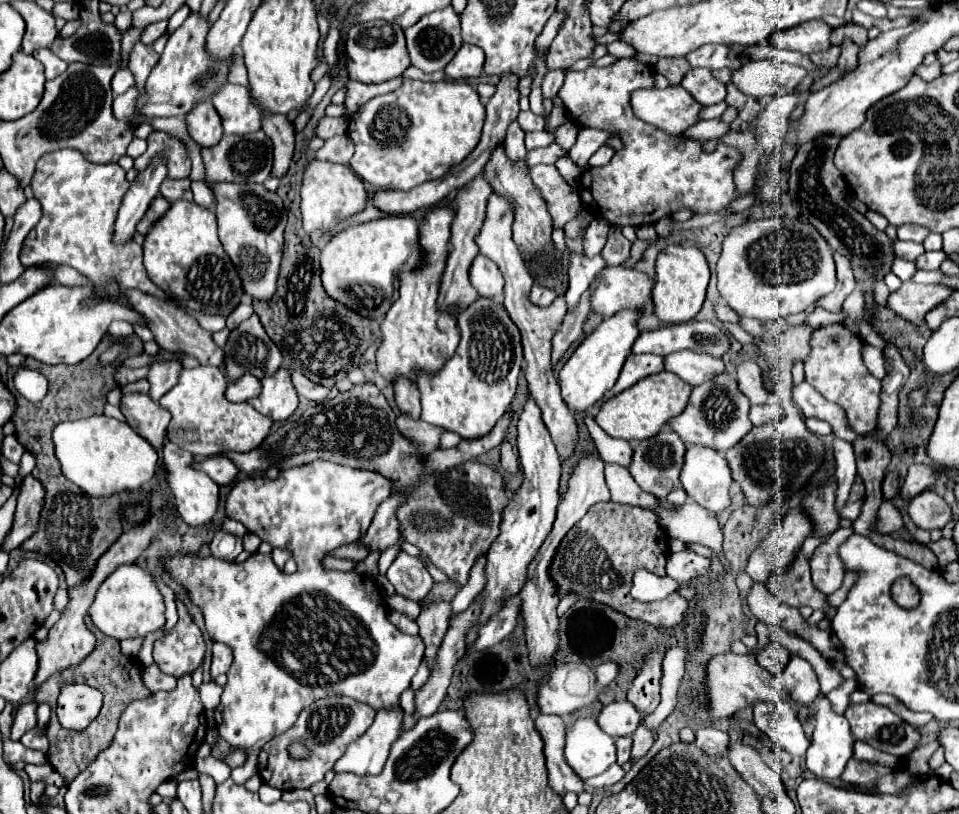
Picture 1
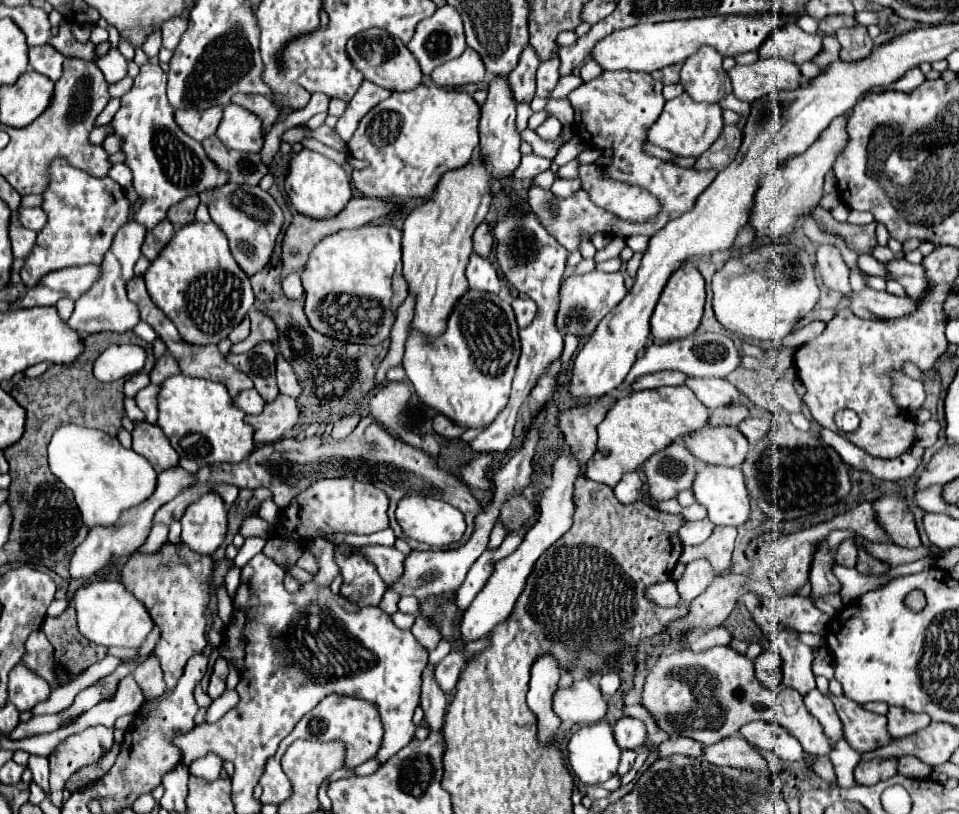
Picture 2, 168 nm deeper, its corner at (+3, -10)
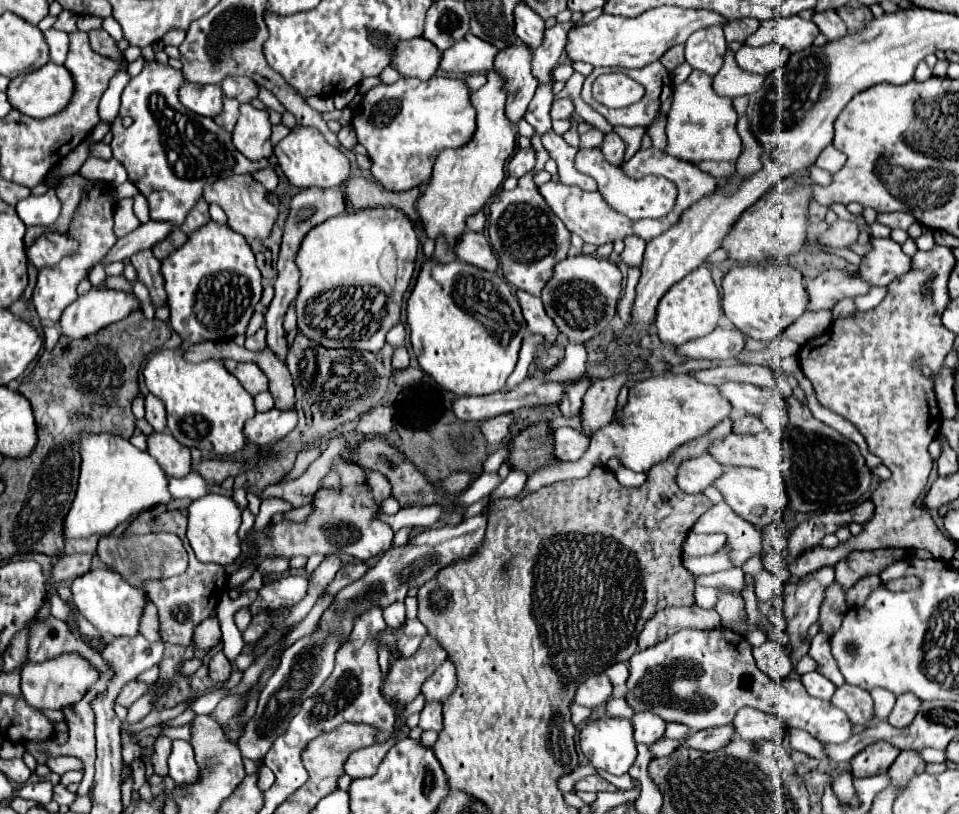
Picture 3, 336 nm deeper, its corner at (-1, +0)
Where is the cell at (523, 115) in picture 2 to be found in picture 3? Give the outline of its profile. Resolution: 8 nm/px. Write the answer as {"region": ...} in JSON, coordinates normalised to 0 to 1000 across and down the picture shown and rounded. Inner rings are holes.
{"region":[[[596,27],[592,29],[580,29],[578,34],[571,34],[567,39],[567,52],[565,57],[557,64],[557,76],[555,76],[555,91],[559,93],[561,106],[567,106],[576,98],[576,86],[582,79],[584,66],[588,64],[590,57],[590,42],[596,34]]]}

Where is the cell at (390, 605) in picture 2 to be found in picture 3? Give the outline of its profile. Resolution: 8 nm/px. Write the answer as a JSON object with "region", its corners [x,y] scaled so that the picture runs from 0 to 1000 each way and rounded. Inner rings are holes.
{"region":[[[411,740],[407,744],[400,747],[400,762],[405,769],[415,771],[417,767],[421,767],[423,757],[421,757],[421,740]]]}

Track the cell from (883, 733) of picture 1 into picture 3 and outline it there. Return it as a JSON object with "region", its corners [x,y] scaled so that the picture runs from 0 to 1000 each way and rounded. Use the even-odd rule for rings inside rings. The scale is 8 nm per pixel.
{"region":[[[880,840],[880,843],[872,845],[872,853],[868,855],[868,865],[872,870],[880,872],[888,889],[901,889],[903,892],[911,885],[909,855],[895,843]]]}

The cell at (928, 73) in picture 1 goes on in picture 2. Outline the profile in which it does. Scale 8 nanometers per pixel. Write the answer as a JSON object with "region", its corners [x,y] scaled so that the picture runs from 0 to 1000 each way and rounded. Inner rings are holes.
{"region":[[[951,84],[951,86],[945,88],[932,106],[928,106],[928,111],[945,111],[945,113],[949,113],[949,111],[953,111],[955,106],[959,106],[961,98],[966,98],[964,91],[961,91],[961,86],[959,86],[959,84]]]}

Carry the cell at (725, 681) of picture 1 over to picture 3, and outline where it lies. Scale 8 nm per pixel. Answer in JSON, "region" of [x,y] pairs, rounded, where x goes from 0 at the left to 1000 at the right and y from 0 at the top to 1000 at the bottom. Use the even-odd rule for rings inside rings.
{"region":[[[711,774],[692,789],[663,801],[657,808],[655,865],[663,875],[682,875],[694,887],[715,889],[722,899],[763,889],[772,870],[788,870],[811,880],[824,894],[834,894],[859,914],[878,914],[888,899],[884,880],[865,862],[847,857],[834,835],[803,835],[784,806],[784,794],[774,779],[755,774]]]}

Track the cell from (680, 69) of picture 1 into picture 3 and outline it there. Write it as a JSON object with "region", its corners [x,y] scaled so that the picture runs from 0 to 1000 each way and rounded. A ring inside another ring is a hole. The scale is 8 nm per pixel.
{"region":[[[713,57],[707,59],[699,59],[699,64],[694,64],[694,69],[690,69],[690,81],[701,88],[705,81],[713,79]]]}

